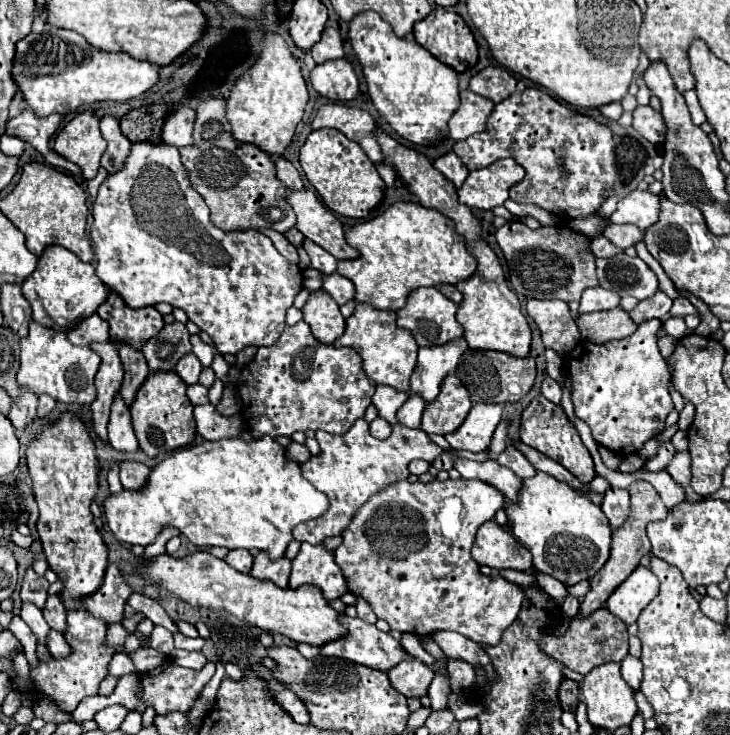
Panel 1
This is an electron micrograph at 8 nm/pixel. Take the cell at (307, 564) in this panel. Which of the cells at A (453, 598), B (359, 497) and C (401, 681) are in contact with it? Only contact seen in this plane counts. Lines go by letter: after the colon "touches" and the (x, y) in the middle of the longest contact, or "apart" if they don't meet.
A: touches (341, 570)
B: touches (310, 543)
C: apart

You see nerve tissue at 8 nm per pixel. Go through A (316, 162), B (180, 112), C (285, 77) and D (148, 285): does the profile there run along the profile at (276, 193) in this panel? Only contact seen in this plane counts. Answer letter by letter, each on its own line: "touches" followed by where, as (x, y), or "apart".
A: apart
B: touches (191, 132)
C: touches (235, 137)
D: touches (205, 202)

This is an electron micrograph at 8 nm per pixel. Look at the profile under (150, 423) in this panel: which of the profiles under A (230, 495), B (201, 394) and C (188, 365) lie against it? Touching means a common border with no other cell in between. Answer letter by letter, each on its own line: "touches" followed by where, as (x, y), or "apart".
A: touches (183, 446)
B: touches (188, 397)
C: touches (180, 377)

